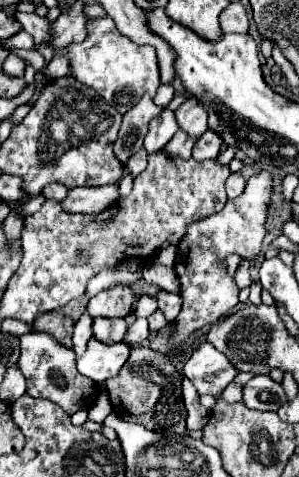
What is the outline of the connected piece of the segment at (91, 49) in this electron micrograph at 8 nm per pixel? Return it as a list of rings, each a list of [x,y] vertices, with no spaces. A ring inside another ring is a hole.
[[[110,17],[90,19],[88,21],[88,37],[82,43],[74,43],[66,53],[60,53],[70,59],[70,67],[74,77],[92,87],[106,103],[112,103],[118,113],[126,113],[132,109],[144,93],[150,97],[156,95],[160,87],[160,71],[152,45],[136,45],[122,33],[118,33],[114,21]]]

